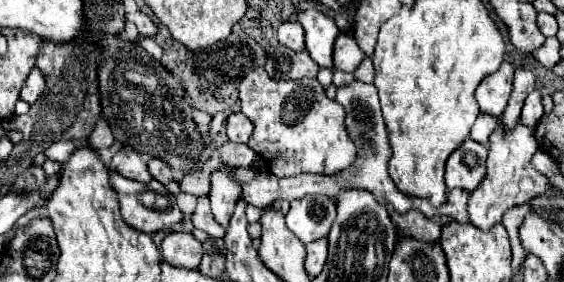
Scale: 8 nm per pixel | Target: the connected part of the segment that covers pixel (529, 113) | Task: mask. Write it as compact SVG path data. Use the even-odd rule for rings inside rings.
M534 90L526 102L524 102L524 108L522 108L520 119L521 122L531 129L535 129L538 126L538 120L542 118L544 114L544 106L542 106L542 94L538 90Z

